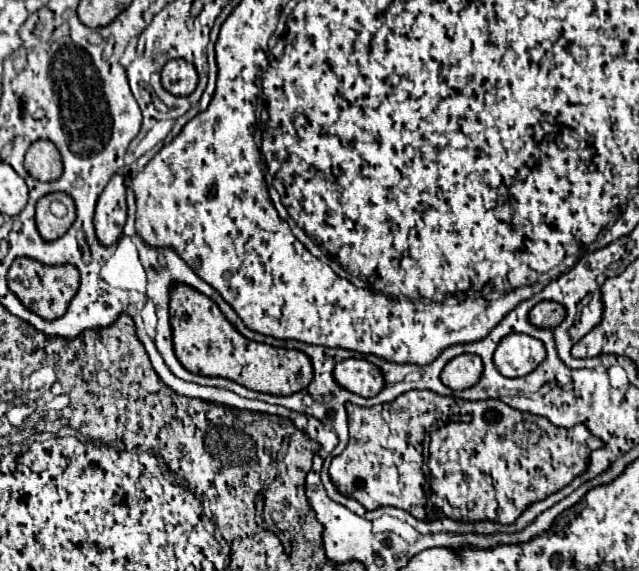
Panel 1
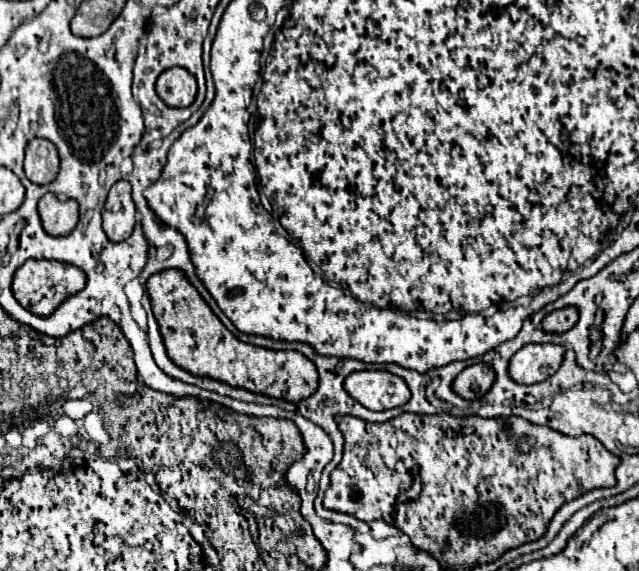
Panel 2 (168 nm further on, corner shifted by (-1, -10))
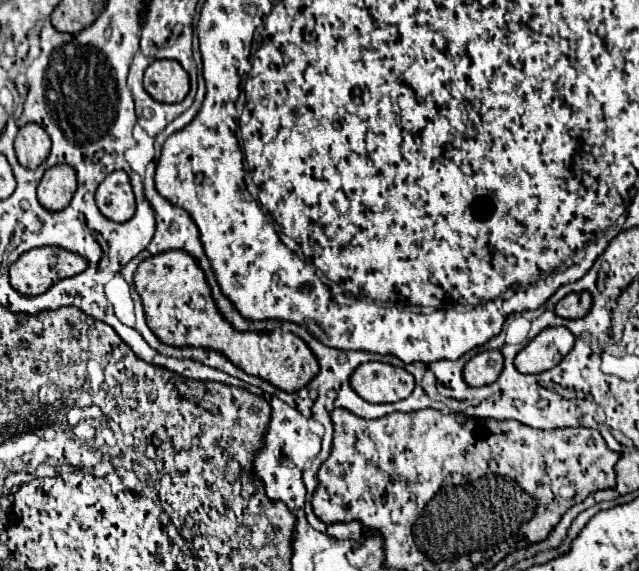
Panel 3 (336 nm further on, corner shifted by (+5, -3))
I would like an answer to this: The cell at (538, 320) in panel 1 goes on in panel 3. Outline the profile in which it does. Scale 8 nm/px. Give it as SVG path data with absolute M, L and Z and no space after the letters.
M577 292L569 294L563 300L557 302L555 314L561 318L581 318L591 308L591 294L589 292Z

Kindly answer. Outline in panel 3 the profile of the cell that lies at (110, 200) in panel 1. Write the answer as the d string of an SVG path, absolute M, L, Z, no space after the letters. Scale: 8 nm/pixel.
M123 170L111 172L95 194L99 212L113 222L127 222L135 214L135 198L129 176Z

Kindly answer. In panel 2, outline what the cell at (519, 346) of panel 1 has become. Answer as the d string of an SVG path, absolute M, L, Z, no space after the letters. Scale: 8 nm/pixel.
M555 343L525 345L513 355L509 363L509 375L511 379L523 385L545 381L561 367L565 351L567 351L565 345L555 345Z

